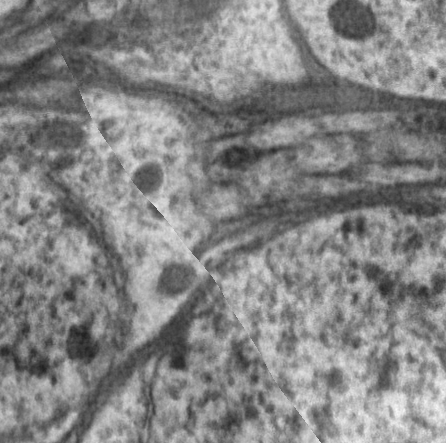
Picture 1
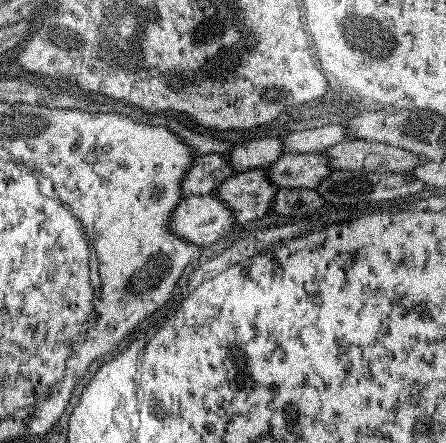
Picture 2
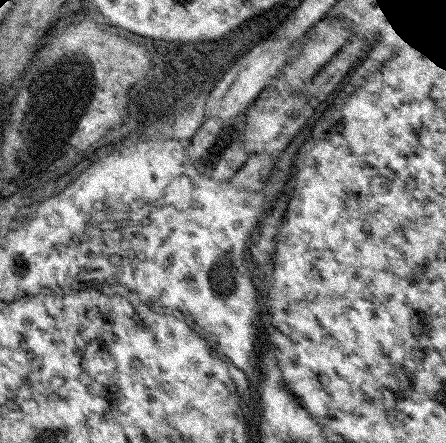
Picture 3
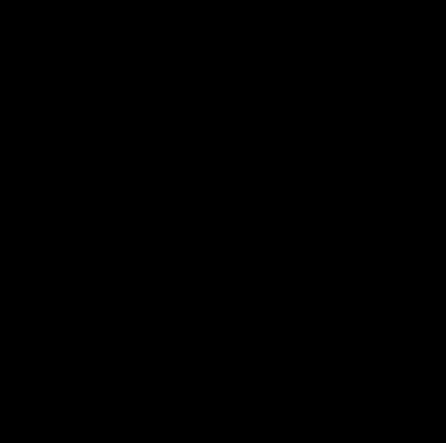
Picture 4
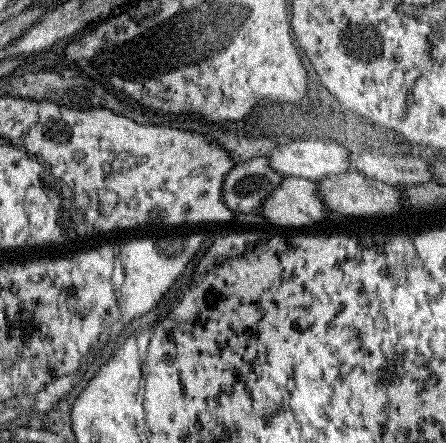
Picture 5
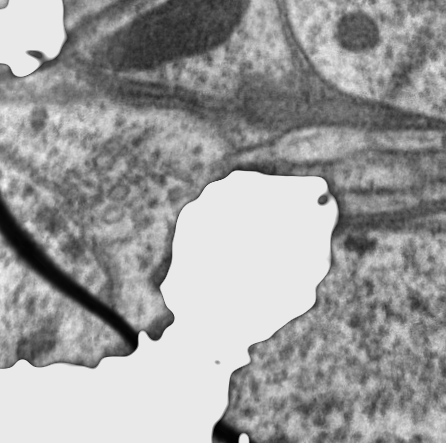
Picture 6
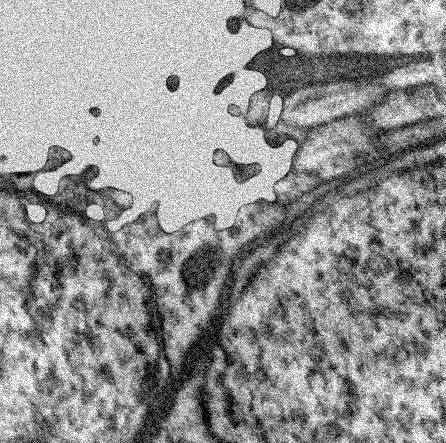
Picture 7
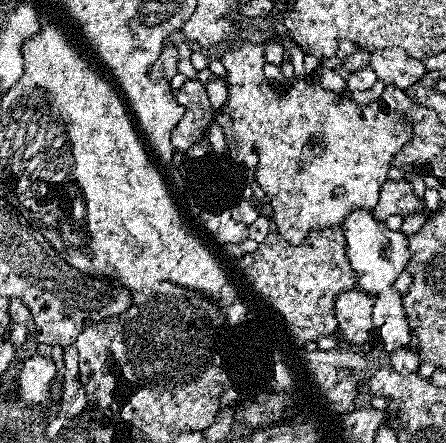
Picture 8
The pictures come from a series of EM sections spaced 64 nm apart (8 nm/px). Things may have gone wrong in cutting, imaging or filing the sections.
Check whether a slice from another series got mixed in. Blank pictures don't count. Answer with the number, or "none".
8

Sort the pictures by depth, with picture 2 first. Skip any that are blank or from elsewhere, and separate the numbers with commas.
2, 1, 5, 6, 3, 7

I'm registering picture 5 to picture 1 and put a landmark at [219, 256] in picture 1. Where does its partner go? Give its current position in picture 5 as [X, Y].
[226, 250]

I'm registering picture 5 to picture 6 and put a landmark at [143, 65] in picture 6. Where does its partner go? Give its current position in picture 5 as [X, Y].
[151, 78]

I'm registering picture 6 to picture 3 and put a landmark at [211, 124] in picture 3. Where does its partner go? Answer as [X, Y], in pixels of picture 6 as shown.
[278, 149]

